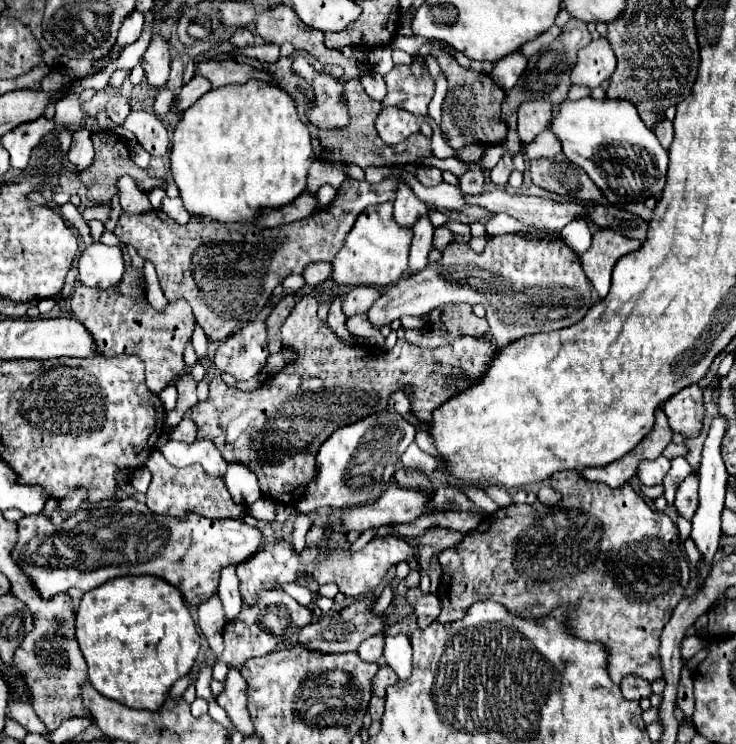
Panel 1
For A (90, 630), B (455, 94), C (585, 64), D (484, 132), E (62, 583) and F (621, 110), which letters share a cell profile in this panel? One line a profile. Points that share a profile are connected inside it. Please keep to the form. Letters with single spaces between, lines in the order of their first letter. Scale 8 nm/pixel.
A
B D
C
E
F

